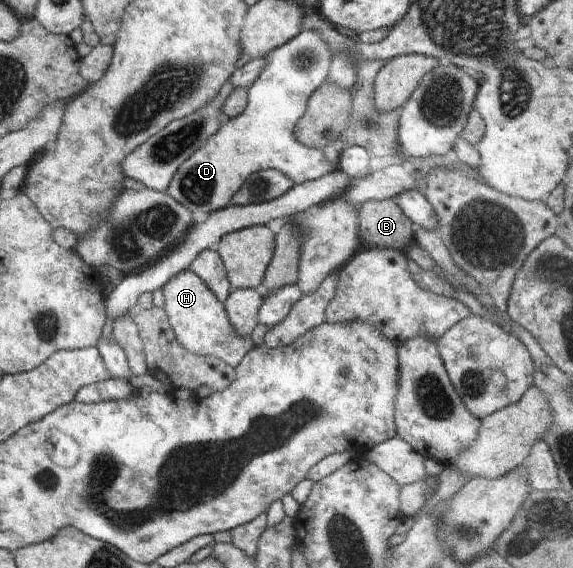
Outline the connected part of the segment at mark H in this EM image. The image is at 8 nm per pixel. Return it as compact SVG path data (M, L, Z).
M191 270L172 277L162 289L165 311L177 341L189 351L202 356L215 356L228 366L236 368L253 348L250 338L243 337L229 321L224 303Z

